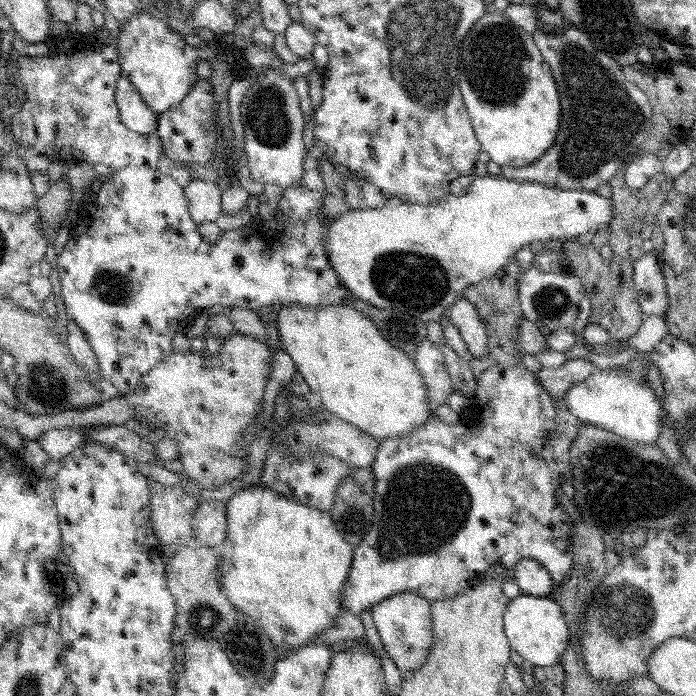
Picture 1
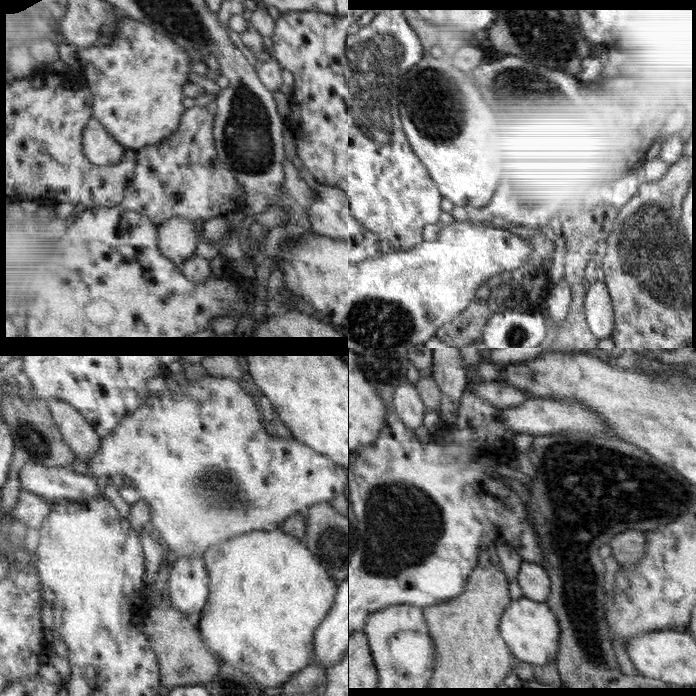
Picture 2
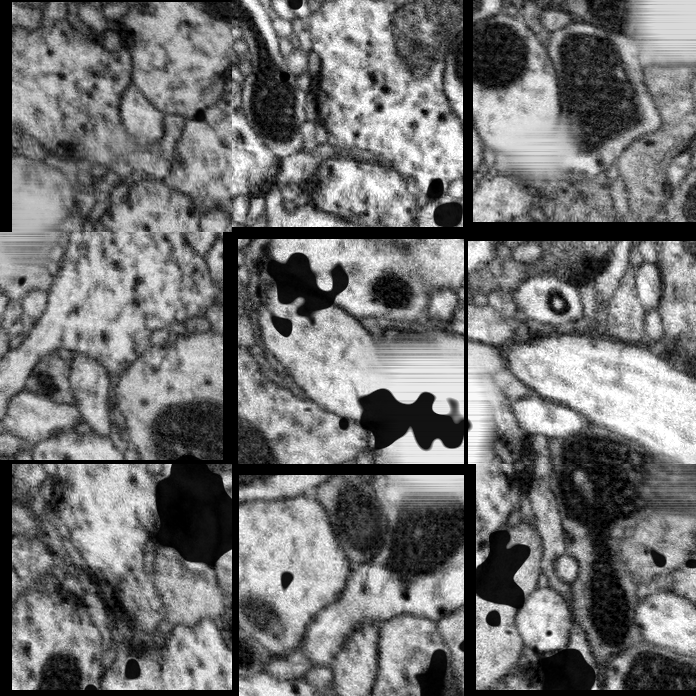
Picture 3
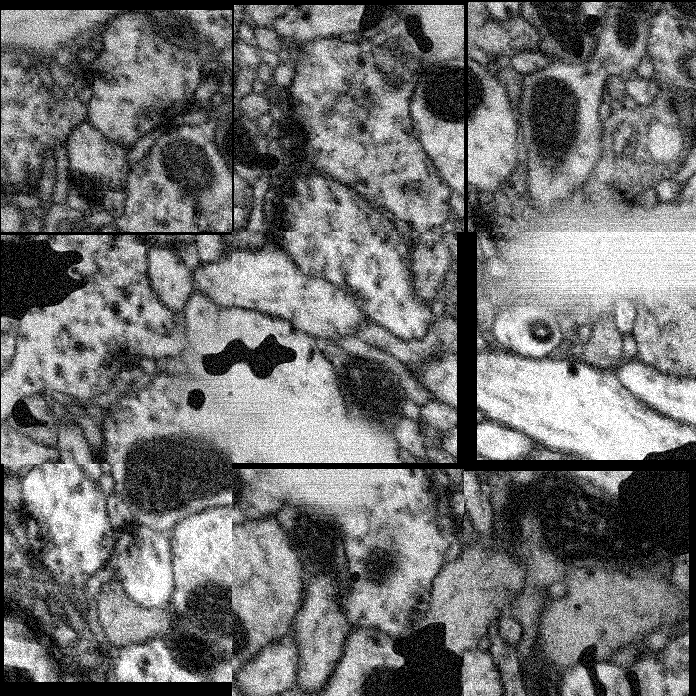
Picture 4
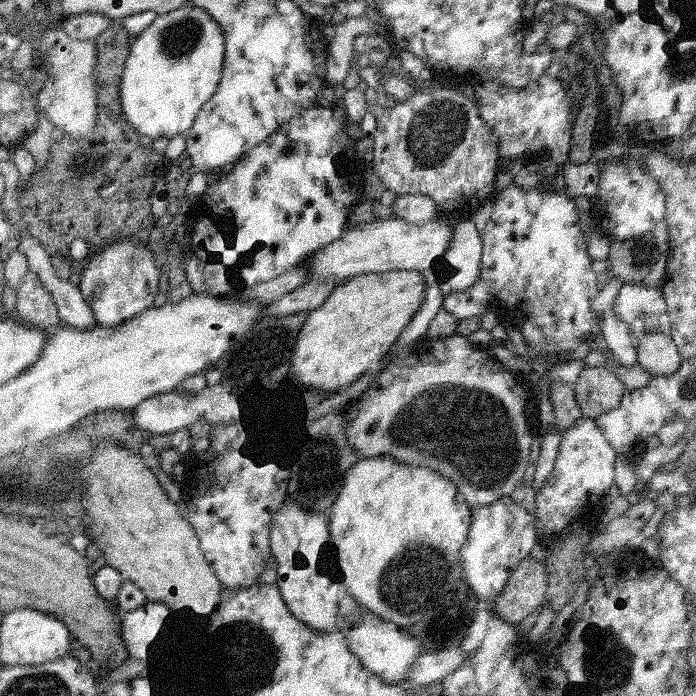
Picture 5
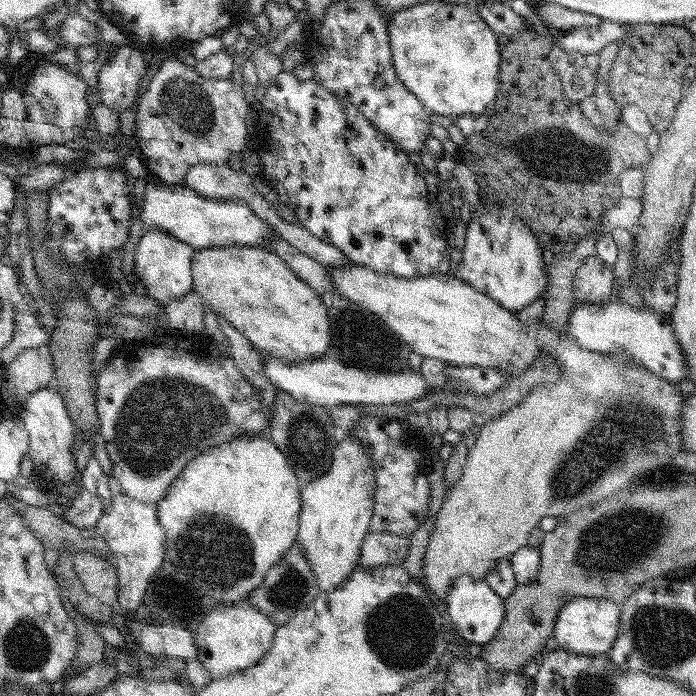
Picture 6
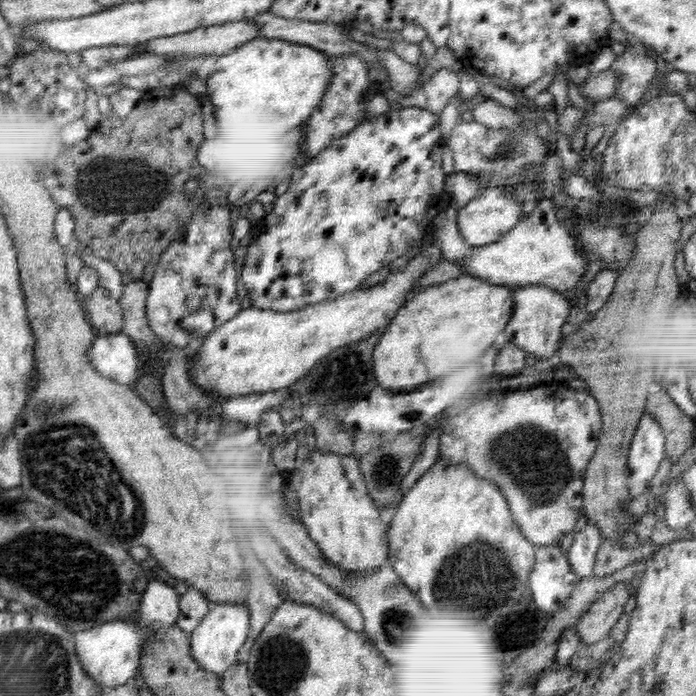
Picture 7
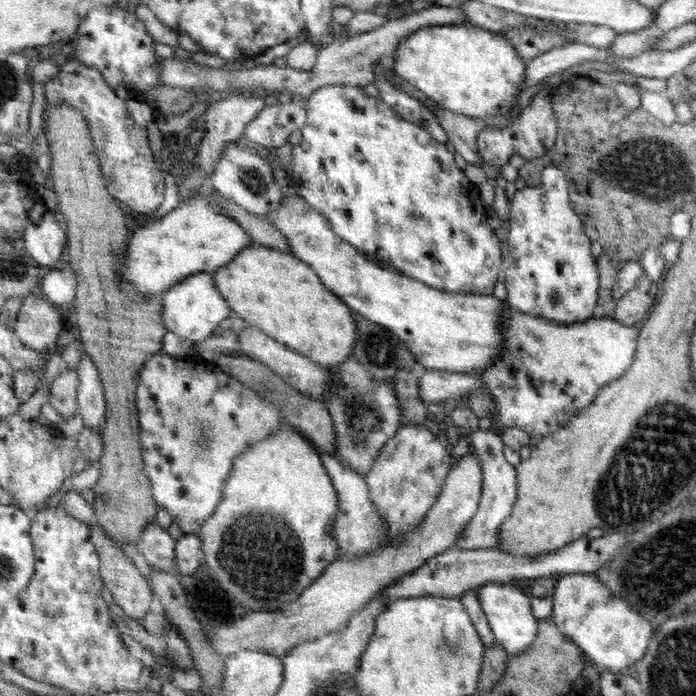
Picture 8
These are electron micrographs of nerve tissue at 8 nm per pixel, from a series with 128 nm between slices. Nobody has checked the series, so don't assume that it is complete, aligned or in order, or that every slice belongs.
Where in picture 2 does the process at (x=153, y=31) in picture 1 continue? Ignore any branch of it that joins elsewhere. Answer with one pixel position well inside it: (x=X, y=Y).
(x=137, y=78)

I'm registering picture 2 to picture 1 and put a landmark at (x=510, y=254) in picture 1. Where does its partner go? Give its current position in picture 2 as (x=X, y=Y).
(x=476, y=295)

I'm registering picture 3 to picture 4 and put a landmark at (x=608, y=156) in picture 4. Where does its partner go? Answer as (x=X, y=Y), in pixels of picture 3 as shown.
(x=647, y=111)

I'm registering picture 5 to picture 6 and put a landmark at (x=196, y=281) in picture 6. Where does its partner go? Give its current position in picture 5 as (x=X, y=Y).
(x=435, y=299)

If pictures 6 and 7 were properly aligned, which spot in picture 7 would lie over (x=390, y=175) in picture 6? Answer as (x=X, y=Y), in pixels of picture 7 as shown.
(x=305, y=210)

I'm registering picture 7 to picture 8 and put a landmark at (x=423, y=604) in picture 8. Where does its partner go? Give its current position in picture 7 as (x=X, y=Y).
(x=311, y=620)

